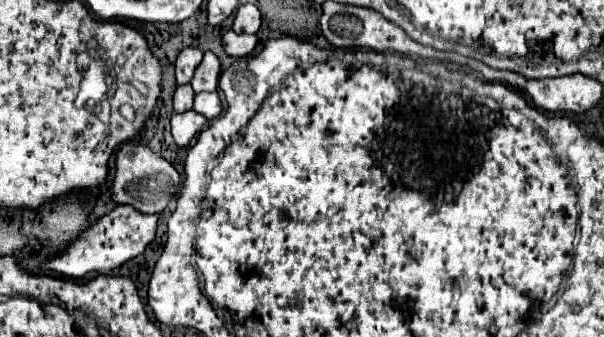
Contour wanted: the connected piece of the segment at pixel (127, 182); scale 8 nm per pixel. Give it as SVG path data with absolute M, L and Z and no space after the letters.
M126 142L116 152L116 172L114 182L110 188L110 198L116 204L128 204L142 214L158 214L162 206L166 208L168 200L178 194L180 190L180 176L170 162L162 156L152 152L148 146L138 142Z

